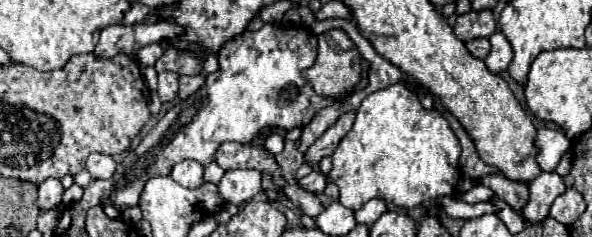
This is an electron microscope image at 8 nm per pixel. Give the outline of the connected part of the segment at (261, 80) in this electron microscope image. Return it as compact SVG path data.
M266 23L258 31L246 31L228 41L220 55L220 69L206 75L206 83L188 101L174 105L158 125L140 141L140 145L118 165L110 181L94 181L96 195L88 205L102 205L110 199L118 211L138 203L146 179L170 175L172 167L184 159L196 159L204 167L214 161L214 153L226 141L250 145L262 127L294 129L304 127L334 99L314 93L312 85L300 75L304 67L312 67L316 59L316 35L304 27L284 27L282 23Z

